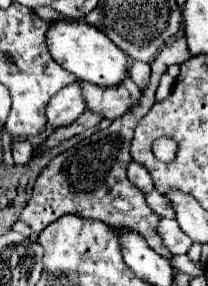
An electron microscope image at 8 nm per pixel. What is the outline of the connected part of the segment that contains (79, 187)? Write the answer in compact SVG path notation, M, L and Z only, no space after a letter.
M183 37L177 39L173 45L163 47L151 63L151 83L143 91L141 101L135 107L131 107L123 117L115 119L115 123L111 123L105 131L97 131L91 137L79 141L75 147L57 155L37 177L31 199L27 201L27 207L21 211L19 221L27 223L33 233L41 233L47 225L51 225L53 221L57 221L63 215L79 215L79 217L87 217L87 219L99 219L113 227L129 229L129 231L143 235L147 245L153 251L171 259L163 241L155 233L159 217L147 207L145 195L139 189L135 189L135 185L131 185L131 181L127 179L127 163L131 161L129 147L131 147L131 139L133 139L133 129L143 119L143 115L147 115L147 111L153 107L155 89L159 85L161 75L167 71L169 65L173 65L173 63L181 65L189 57L191 55L187 51L187 43Z

